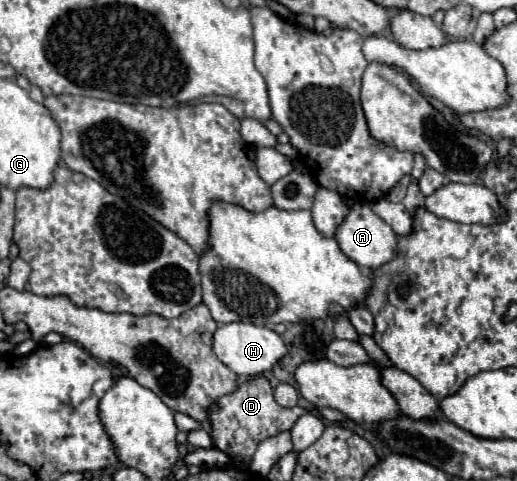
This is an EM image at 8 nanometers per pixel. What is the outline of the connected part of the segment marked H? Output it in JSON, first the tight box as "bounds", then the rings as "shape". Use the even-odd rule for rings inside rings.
{"bounds":[214,322,288,378],"shape":[[[230,322],[230,324],[224,324],[216,330],[216,334],[214,334],[214,352],[234,374],[254,378],[254,376],[264,374],[266,370],[272,370],[274,364],[282,356],[286,356],[288,348],[286,348],[282,336],[276,334],[270,328],[254,326],[254,324],[248,324],[248,322]]]}

